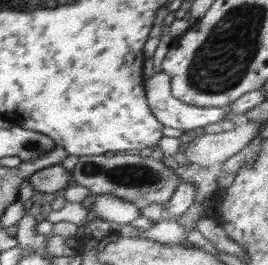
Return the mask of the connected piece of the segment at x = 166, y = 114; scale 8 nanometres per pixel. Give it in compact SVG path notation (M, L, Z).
M151 58L145 59L142 73L145 78L145 97L148 106L150 107L152 114L156 117L156 120L161 122L164 127L170 126L170 128L180 128L184 131L195 134L200 132L206 125L227 119L228 105L199 107L178 100L178 98L171 93L170 76L162 71L156 72Z

